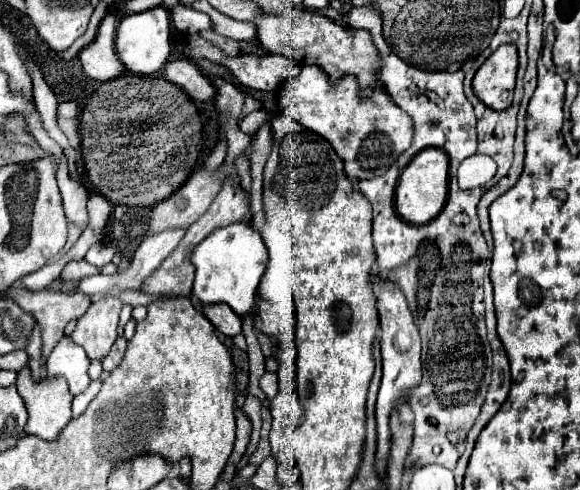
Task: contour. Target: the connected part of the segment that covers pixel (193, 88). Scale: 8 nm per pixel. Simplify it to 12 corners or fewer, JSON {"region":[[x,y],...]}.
{"region":[[172,71],[168,81],[182,87],[194,101],[208,101],[216,89],[202,71]]}

